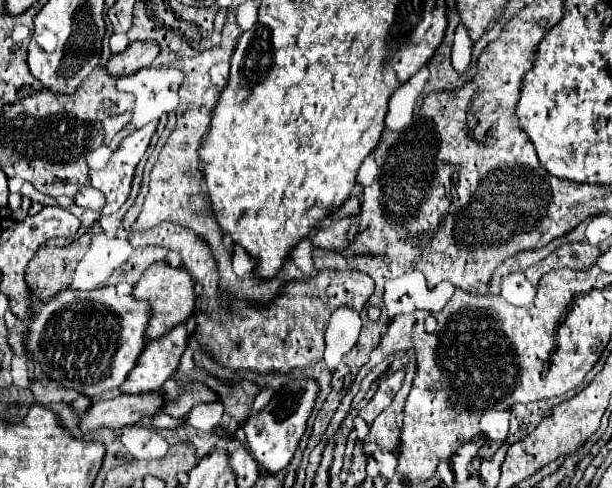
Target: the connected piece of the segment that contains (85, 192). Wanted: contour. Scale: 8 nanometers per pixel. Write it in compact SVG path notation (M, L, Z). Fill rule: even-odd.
M83 185L75 193L73 203L77 207L87 207L87 209L93 209L93 211L101 211L101 207L105 205L105 197L103 197L103 193L99 193L97 189L93 189L91 185Z

